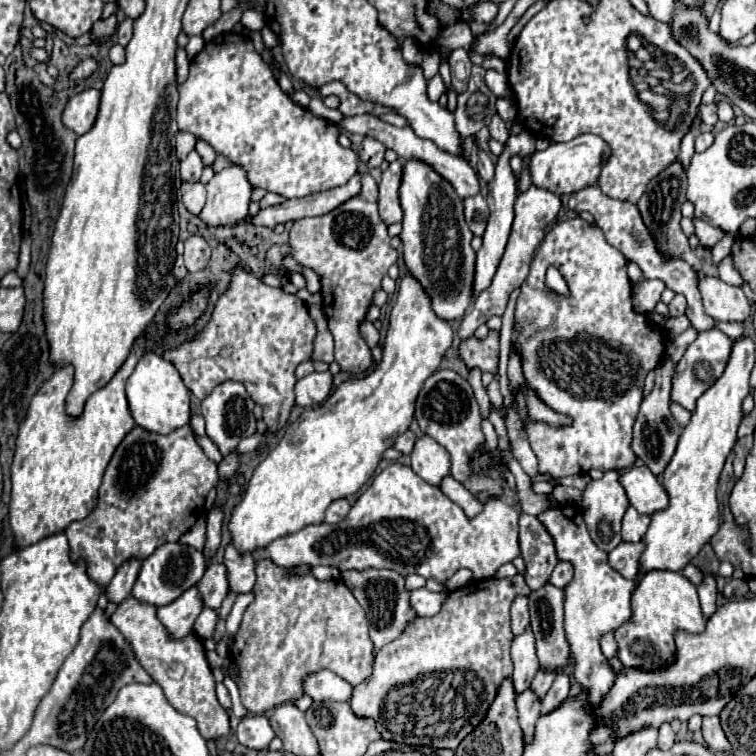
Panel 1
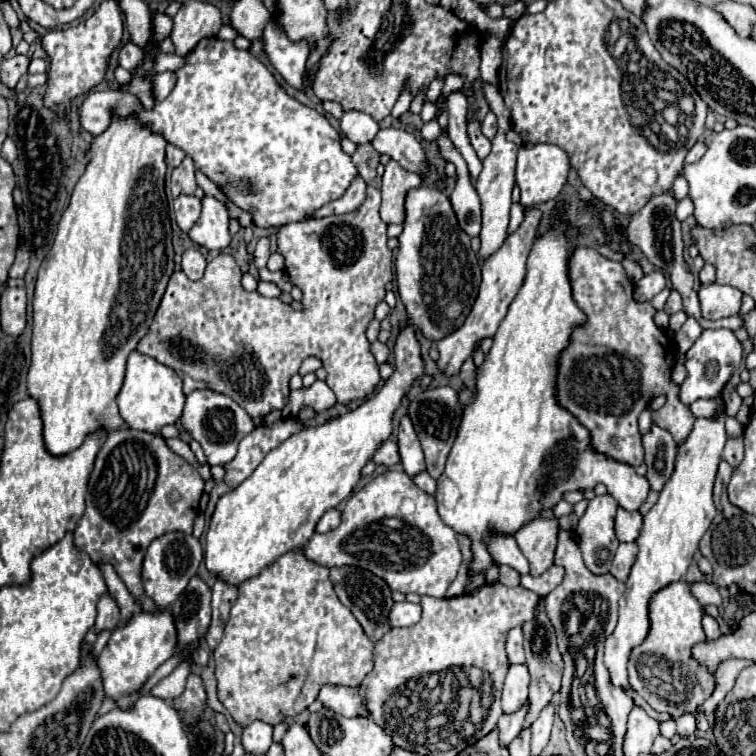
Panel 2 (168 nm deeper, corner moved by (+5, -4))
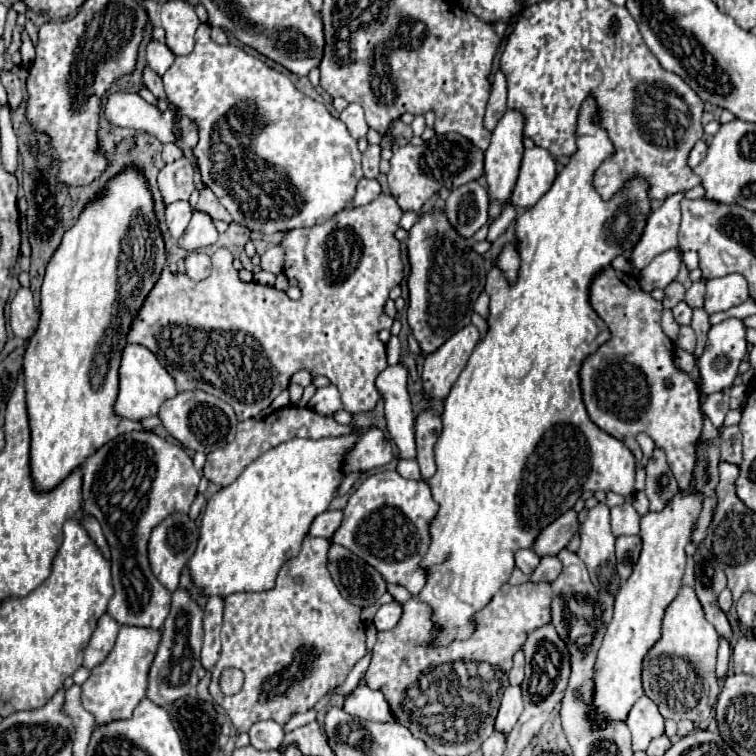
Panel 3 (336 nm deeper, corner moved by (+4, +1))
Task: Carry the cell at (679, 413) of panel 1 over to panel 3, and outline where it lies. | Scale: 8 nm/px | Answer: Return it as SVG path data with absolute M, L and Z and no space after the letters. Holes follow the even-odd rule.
M719 391L719 393L713 393L711 397L707 397L705 405L703 405L703 411L707 413L707 417L711 419L711 423L721 429L723 427L723 417L725 413L729 411L729 395Z

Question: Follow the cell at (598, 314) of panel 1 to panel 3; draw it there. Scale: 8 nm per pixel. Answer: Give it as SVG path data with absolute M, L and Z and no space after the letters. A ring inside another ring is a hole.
M611 267L595 277L589 295L593 309L611 331L609 343L601 345L595 355L589 355L581 367L583 401L591 421L605 433L621 439L633 451L635 459L643 455L635 437L647 433L655 441L655 447L665 451L679 491L689 491L703 415L697 385L675 365L673 341L659 325L663 311L661 301L645 293L633 275ZM667 377L675 377L673 389L665 387Z

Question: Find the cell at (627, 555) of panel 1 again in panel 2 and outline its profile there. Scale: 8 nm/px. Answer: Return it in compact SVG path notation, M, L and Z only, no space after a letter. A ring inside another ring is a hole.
M632 542L632 544L620 544L618 550L616 550L616 556L612 560L612 568L610 568L610 574L614 578L618 578L620 582L624 582L630 574L630 568L636 560L636 554L638 554L638 546Z

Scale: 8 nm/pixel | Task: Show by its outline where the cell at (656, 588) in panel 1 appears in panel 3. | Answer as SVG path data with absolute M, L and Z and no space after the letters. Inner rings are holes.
M681 587L677 599L667 607L665 619L663 619L663 637L651 647L643 661L643 689L645 695L657 703L661 715L665 719L681 721L689 719L693 723L705 721L711 715L711 709L717 703L719 697L719 681L715 677L715 657L717 657L717 647L719 647L719 635L715 627L705 619L703 607L699 607L699 599L695 595L695 589L691 587Z

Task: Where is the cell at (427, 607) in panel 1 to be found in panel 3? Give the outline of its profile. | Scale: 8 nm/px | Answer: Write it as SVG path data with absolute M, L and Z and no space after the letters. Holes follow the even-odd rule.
M391 601L387 605L383 605L377 613L375 613L375 619L373 619L373 625L377 627L377 631L387 631L387 629L393 629L397 625L401 617L401 605L397 601Z

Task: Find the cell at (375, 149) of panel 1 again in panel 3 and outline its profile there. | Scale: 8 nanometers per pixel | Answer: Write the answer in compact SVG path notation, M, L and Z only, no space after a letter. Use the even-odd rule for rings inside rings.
M369 145L363 153L363 173L367 179L377 179L379 175L379 159L381 159L381 147Z

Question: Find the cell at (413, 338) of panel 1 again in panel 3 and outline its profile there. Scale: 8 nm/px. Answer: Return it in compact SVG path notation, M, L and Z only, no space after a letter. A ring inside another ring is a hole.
M357 435L327 437L319 441L291 439L263 453L235 479L235 483L219 489L207 501L199 531L199 543L187 563L189 577L199 593L205 597L229 597L233 593L269 591L271 587L275 587L279 567L301 551L301 541L307 535L311 521L319 513L327 511L331 499L335 497L335 491L343 481L341 461L345 453L355 445L355 441Z

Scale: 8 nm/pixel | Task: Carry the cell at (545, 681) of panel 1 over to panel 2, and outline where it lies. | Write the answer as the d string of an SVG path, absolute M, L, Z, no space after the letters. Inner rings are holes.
M526 702L518 712L512 714L502 714L498 720L498 730L500 730L500 744L508 746L522 730L522 720L526 718L526 708L530 708L530 702Z

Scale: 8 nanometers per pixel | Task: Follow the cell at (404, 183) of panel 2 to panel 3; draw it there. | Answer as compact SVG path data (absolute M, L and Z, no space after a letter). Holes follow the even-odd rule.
M459 133L435 135L427 143L413 147L401 145L391 159L391 171L387 173L389 189L403 211L419 211L441 187L461 187L469 181L483 177L483 151Z

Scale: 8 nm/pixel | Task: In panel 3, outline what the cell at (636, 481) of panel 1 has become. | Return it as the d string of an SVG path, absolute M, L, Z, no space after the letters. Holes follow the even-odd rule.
M587 97L577 121L577 151L557 173L551 189L515 219L515 243L521 257L517 281L509 283L495 263L487 273L485 293L491 299L489 329L445 399L441 413L443 431L435 443L437 471L429 481L439 511L429 523L431 545L419 563L427 573L427 581L417 595L419 601L431 607L435 637L429 645L443 647L455 639L469 639L477 629L475 613L509 581L515 569L515 551L529 549L543 527L573 509L571 503L581 493L613 491L631 497L635 491L633 453L623 441L601 431L589 419L579 383L581 363L611 339L609 327L589 303L589 285L623 249L637 245L651 215L649 183L643 177L631 177L609 201L603 201L595 191L593 175L613 153L615 147L599 125L597 103L593 97Z

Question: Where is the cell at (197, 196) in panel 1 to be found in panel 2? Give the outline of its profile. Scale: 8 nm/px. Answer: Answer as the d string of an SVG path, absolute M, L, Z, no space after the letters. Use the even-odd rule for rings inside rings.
M178 196L174 200L174 210L180 230L188 232L200 216L200 200L196 196Z

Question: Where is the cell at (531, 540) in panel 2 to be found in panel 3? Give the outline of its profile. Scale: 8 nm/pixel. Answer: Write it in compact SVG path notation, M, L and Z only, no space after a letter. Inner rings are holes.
M567 511L563 513L559 519L555 519L547 529L541 531L541 535L537 537L533 551L539 557L545 555L557 555L561 549L565 549L565 545L571 541L571 537L579 531L579 519L577 519L577 511Z

